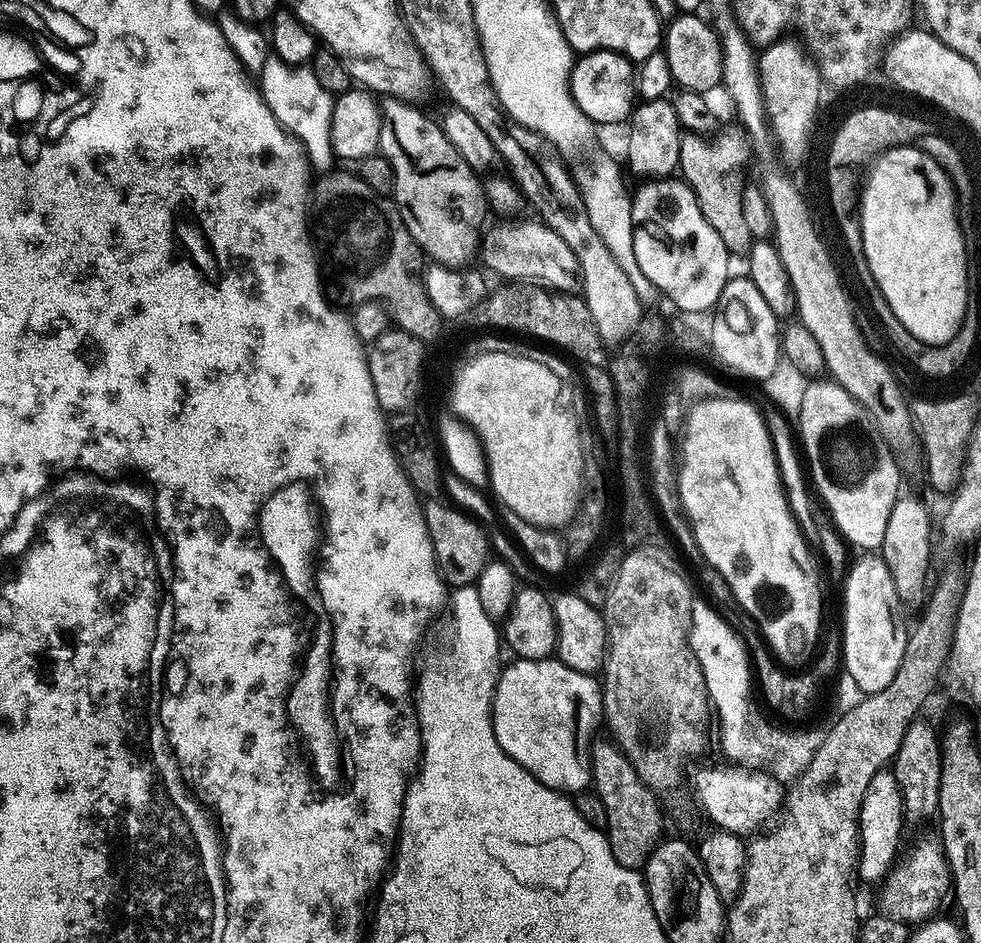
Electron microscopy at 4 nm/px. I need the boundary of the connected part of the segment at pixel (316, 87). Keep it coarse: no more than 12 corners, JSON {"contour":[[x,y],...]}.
{"contour":[[271,55],[258,87],[320,174],[336,163],[335,97],[309,65]]}

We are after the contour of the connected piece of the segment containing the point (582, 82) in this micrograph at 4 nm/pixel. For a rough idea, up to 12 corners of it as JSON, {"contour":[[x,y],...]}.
{"contour":[[621,52],[583,53],[572,97],[593,124],[623,125],[638,72]]}

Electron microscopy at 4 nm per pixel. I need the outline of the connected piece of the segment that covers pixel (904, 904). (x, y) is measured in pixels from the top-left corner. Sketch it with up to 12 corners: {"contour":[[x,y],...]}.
{"contour":[[939,843],[916,844],[884,876],[880,904],[924,922],[950,892]]}

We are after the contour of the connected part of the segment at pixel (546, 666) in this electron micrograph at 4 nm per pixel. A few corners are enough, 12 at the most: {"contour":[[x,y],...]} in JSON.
{"contour":[[513,659],[492,735],[555,792],[592,784],[602,684]]}

